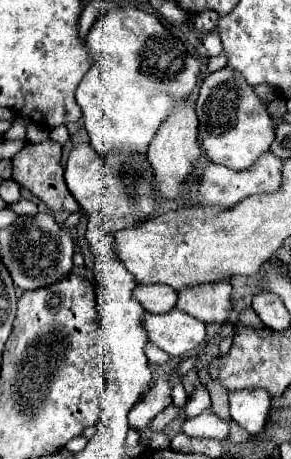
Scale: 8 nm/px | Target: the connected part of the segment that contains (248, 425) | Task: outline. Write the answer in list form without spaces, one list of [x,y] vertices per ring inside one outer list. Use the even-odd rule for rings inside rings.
[[[264,390],[230,392],[230,416],[248,434],[258,436],[270,420],[270,396]]]

